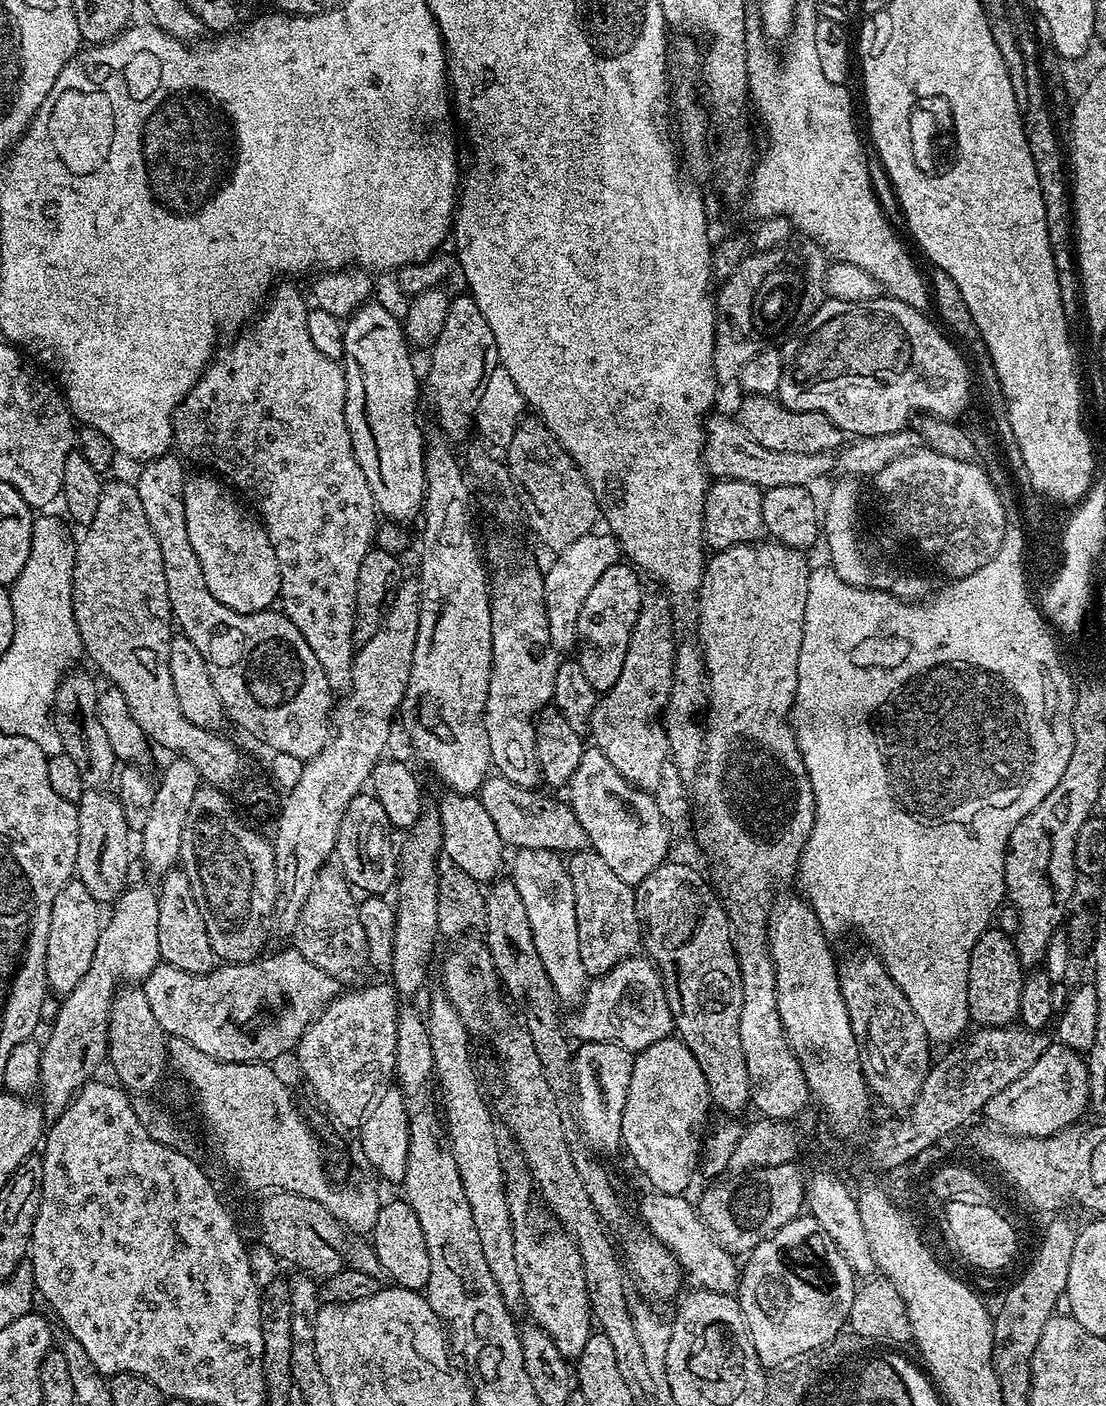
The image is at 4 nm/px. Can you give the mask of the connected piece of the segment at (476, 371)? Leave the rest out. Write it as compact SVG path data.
M453 295L449 299L446 326L442 326L442 334L438 334L430 349L432 361L428 364L428 377L422 380L423 403L432 407L437 420L435 423L452 442L466 439L468 431L473 431L474 417L478 402L482 402L486 378L490 378L490 370L498 367L500 362L494 334L482 310L478 310L478 302L474 302L471 295L463 295Z

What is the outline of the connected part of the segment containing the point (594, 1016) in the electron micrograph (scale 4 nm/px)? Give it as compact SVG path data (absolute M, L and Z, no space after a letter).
M643 955L627 956L618 966L614 966L604 976L597 976L587 985L586 995L582 1001L582 1009L570 1020L570 1032L577 1041L590 1044L617 1044L630 1053L646 1050L654 1042L669 1039L673 1035L674 1025L670 1006L666 1002L666 990L662 986L659 970L651 960Z

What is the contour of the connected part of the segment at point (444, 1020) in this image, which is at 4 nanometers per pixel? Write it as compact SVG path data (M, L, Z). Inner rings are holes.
M437 992L430 1000L430 1008L428 1014L426 1012L426 1021L430 1034L430 1051L434 1054L434 1080L440 1088L444 1091L444 1100L442 1096L442 1119L446 1125L446 1135L448 1138L448 1145L452 1148L453 1154L456 1156L458 1162L458 1174L462 1178L462 1190L466 1190L466 1202L470 1202L470 1215L474 1218L474 1228L478 1230L478 1242L482 1242L482 1254L486 1257L486 1266L490 1266L490 1274L494 1274L494 1282L498 1282L498 1290L502 1290L502 1302L506 1302L506 1306L511 1310L513 1316L520 1318L525 1315L526 1305L524 1302L524 1295L522 1294L522 1282L518 1278L518 1262L514 1259L514 1230L512 1229L512 1219L510 1218L510 1206L508 1205L508 1189L506 1187L506 1175L504 1176L504 1164L500 1161L500 1144L496 1141L496 1128L492 1125L492 1112L488 1109L488 1104L484 1101L484 1096L480 1093L480 1080L476 1077L476 1068L472 1065L472 1048L468 1045L470 1041L470 1030L465 1026L461 1020L461 1016L448 997L442 993Z

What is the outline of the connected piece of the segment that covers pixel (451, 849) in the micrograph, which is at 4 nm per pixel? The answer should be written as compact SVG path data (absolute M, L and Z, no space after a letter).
M451 790L445 791L441 798L436 815L440 822L441 851L450 858L449 863L469 874L470 878L481 884L495 881L501 875L501 868L506 864L504 852L506 845L490 814L482 806L479 797L471 793L460 793Z

